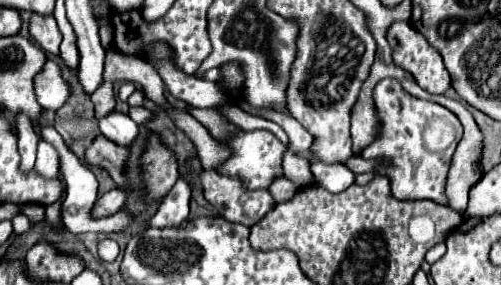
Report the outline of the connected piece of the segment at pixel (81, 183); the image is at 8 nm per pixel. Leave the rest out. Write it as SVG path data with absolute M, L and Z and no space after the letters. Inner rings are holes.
M36 125L36 127L40 129L42 139L46 139L48 143L52 143L52 145L58 149L58 153L60 153L60 165L62 165L62 175L64 175L64 183L66 183L66 201L64 201L64 205L62 205L62 219L64 219L66 229L68 229L70 233L74 233L74 235L88 233L88 231L90 231L90 233L106 233L106 235L126 231L126 229L134 223L132 213L128 213L128 211L118 211L118 213L114 213L112 217L102 217L102 219L94 217L94 215L92 215L92 207L94 207L94 201L96 201L96 195L98 195L98 181L96 181L96 177L94 177L92 171L90 171L84 163L80 163L80 159L76 159L76 155L64 145L62 137L56 133L54 127L50 127L50 125Z

